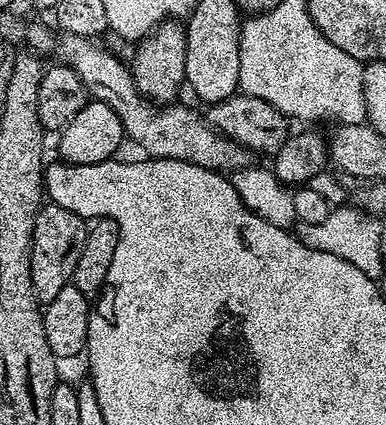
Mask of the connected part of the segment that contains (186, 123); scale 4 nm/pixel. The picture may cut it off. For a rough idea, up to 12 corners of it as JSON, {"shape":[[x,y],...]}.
{"shape":[[60,38],[58,60],[113,107],[148,158],[220,171],[252,154],[189,106],[158,105],[98,40]]}

